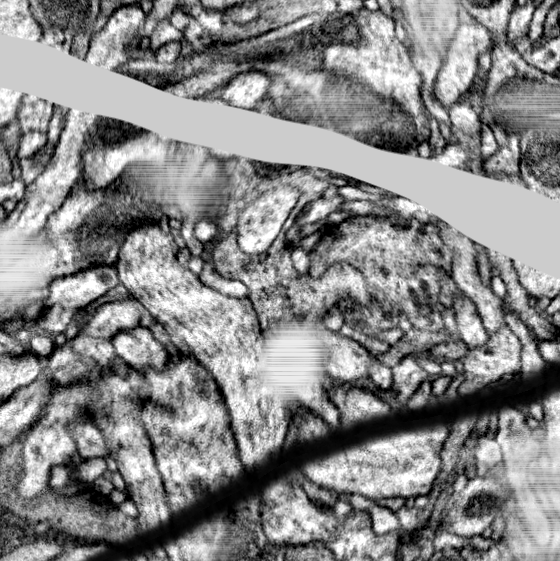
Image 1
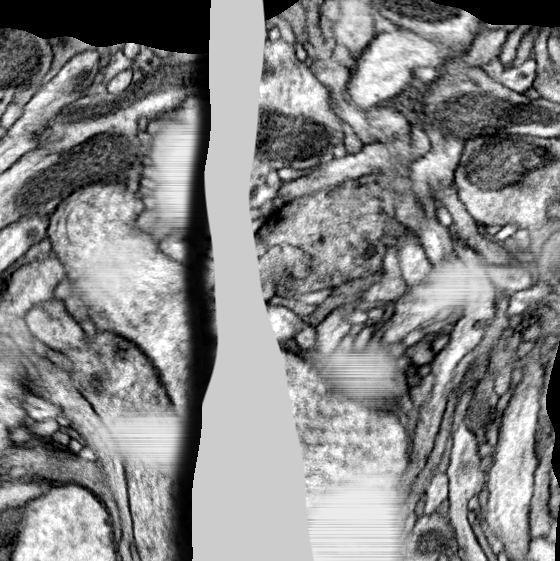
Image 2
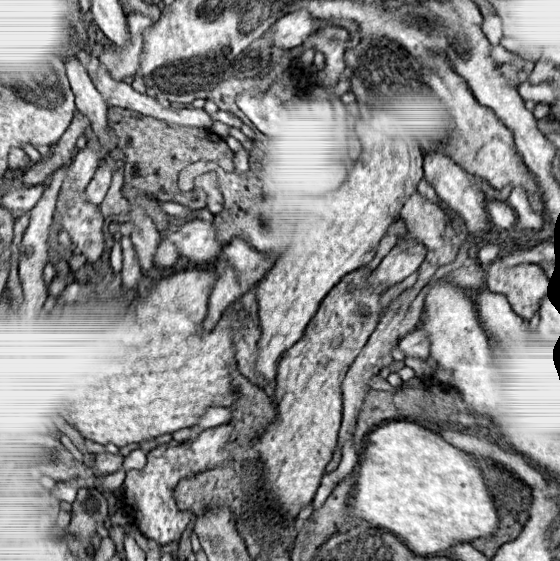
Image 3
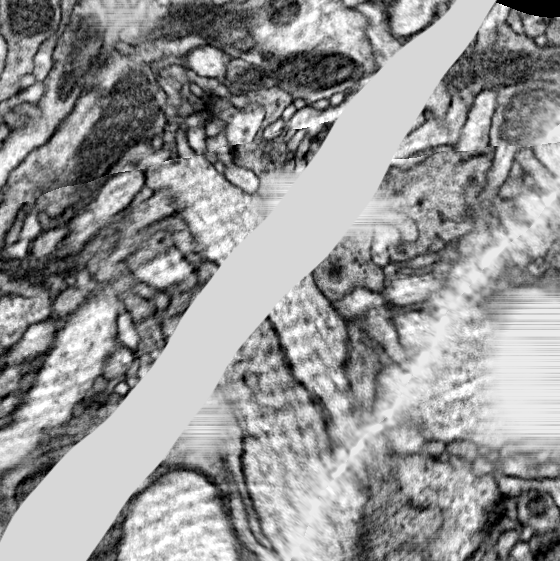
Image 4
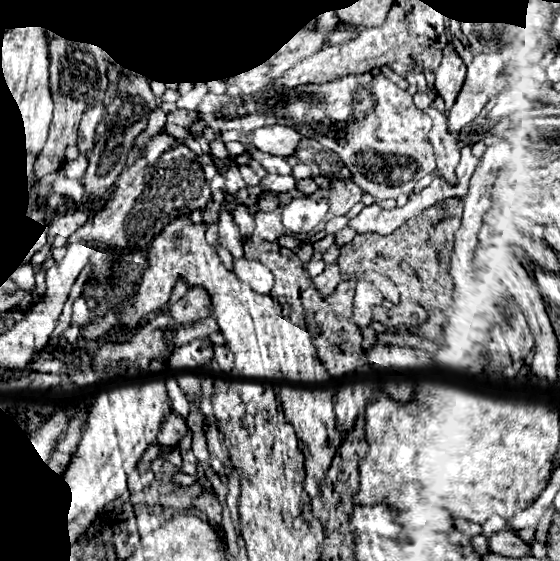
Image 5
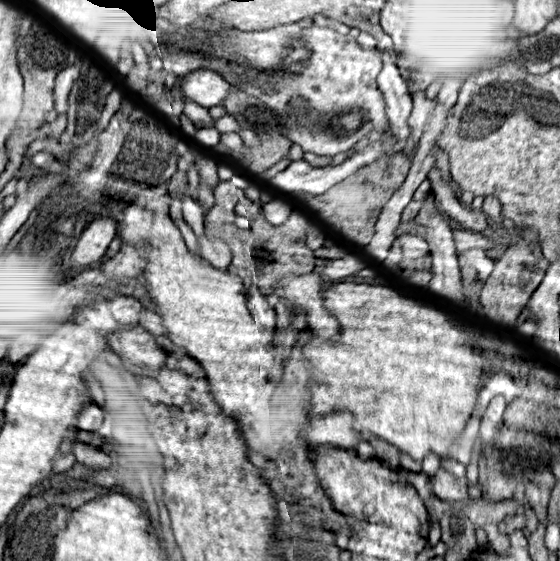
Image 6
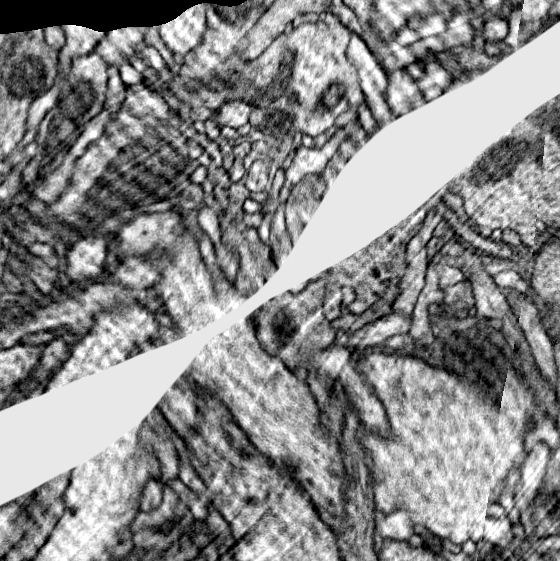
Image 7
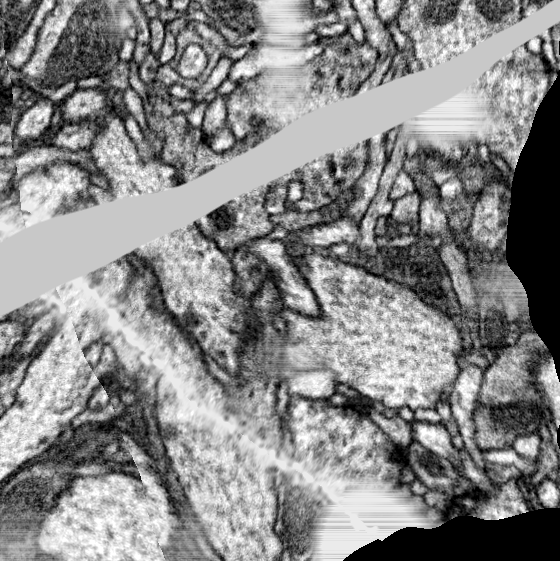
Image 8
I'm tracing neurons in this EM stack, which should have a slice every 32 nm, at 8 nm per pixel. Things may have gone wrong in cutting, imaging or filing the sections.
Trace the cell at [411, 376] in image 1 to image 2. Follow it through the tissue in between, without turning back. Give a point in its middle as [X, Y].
[335, 327]

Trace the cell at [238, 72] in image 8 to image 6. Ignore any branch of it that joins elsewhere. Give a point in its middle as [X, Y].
[298, 176]

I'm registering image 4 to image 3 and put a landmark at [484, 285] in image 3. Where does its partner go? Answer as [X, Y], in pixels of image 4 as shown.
[54, 313]

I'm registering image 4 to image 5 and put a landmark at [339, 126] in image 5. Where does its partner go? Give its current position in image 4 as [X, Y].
[262, 42]

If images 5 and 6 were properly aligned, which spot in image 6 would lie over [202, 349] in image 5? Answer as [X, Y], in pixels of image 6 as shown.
[124, 308]

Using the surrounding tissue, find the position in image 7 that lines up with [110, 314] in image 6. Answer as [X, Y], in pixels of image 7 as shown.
[127, 327]

